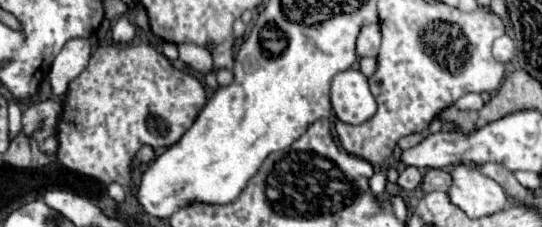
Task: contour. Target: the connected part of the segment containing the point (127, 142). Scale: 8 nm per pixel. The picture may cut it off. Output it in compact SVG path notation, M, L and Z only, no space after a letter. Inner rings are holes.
M124 44L124 46L100 46L92 58L88 68L72 80L66 100L64 112L58 124L58 162L66 168L98 178L104 184L118 182L124 188L130 186L130 162L142 144L150 144L152 148L168 148L176 144L182 134L192 126L194 118L206 104L204 86L190 74L176 70L168 58L156 52L148 44Z

